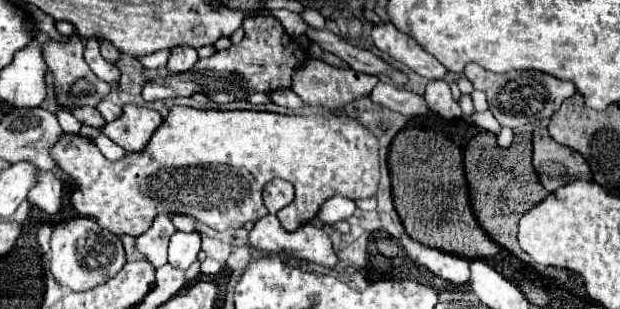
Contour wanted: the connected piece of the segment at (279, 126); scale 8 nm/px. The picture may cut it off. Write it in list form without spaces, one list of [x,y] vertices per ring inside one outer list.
[[[173,106],[157,132],[153,132],[149,146],[141,152],[127,152],[121,160],[107,160],[93,140],[79,134],[63,134],[51,148],[55,164],[73,178],[77,190],[71,194],[73,208],[87,218],[93,218],[101,228],[123,236],[139,236],[147,232],[157,214],[185,214],[213,230],[241,228],[245,222],[257,222],[267,216],[261,192],[273,178],[283,178],[295,186],[295,198],[289,206],[277,212],[277,218],[285,230],[297,230],[313,216],[317,216],[321,204],[333,196],[345,196],[351,200],[375,196],[379,184],[379,144],[377,138],[359,122],[347,116],[281,116],[257,110],[195,110],[185,106]]]

